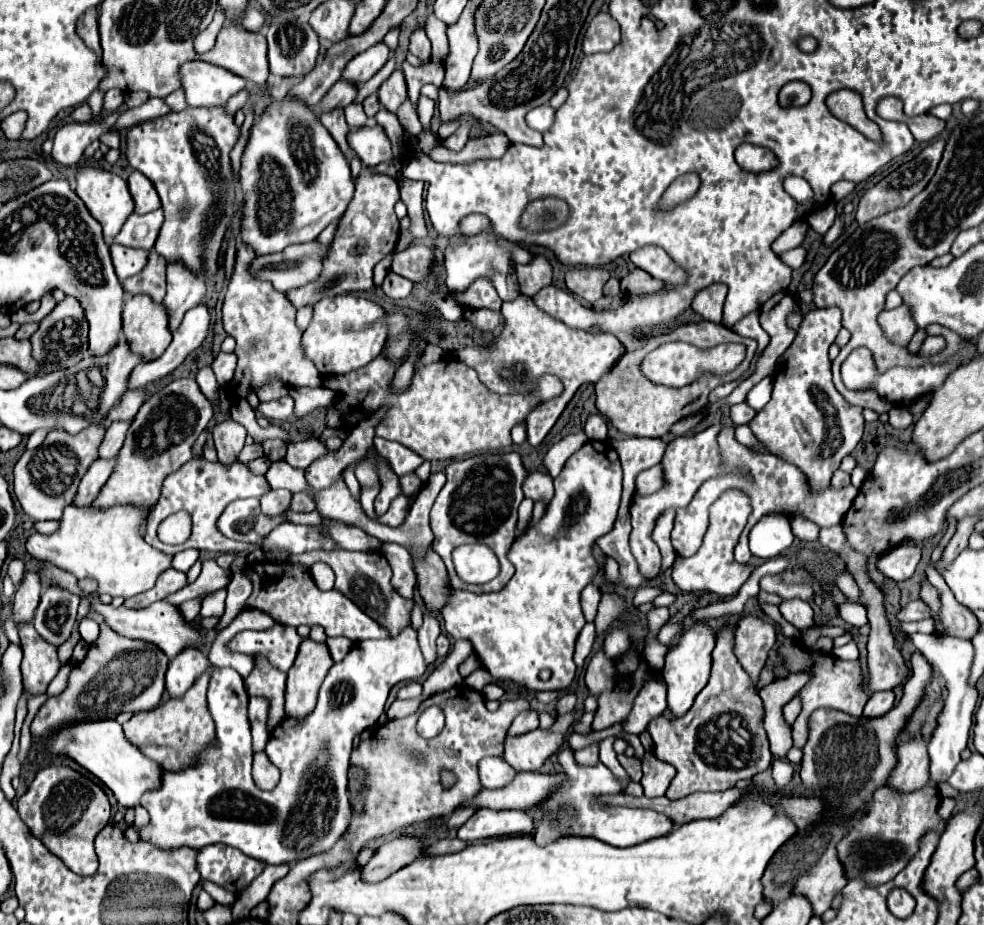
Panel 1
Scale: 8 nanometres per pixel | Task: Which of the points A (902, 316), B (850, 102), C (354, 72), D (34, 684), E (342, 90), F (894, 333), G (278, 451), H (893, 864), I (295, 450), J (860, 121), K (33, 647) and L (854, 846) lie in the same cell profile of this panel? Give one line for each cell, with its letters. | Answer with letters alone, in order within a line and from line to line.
A F
B J
C
D K
E
G
H L
I

